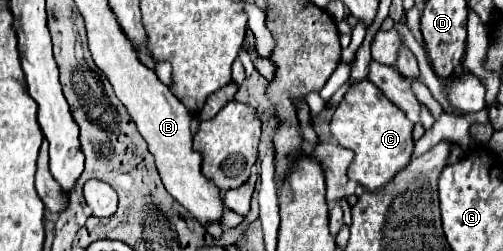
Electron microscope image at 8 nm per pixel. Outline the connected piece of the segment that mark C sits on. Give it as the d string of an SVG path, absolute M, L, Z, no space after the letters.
M370 80L352 82L330 120L330 132L334 140L342 148L354 152L354 160L348 166L348 178L362 184L370 192L384 188L384 184L390 182L394 174L410 162L414 148L412 126L414 124L404 116L404 112L400 112L400 108Z

